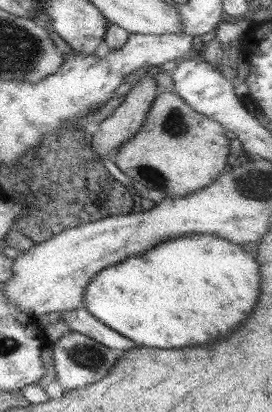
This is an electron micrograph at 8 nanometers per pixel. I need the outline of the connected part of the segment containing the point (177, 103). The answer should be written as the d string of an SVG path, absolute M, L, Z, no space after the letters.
M174 91L162 92L155 96L140 130L116 150L112 161L142 191L157 188L167 197L184 197L210 185L218 174L228 168L226 157L229 154L229 145L230 140L218 123L194 111Z

